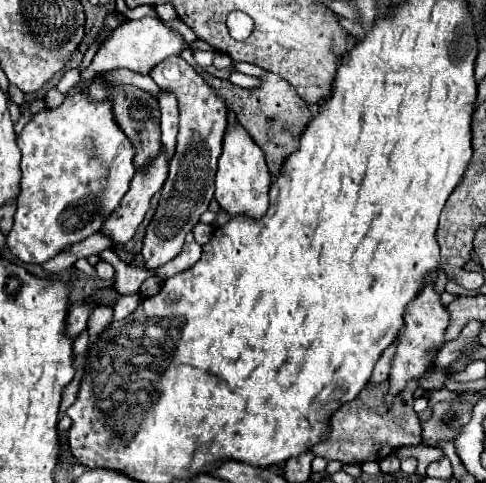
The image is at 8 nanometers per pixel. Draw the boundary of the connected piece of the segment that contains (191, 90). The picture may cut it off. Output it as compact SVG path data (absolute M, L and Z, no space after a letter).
M171 55L169 59L163 59L161 63L157 63L157 67L153 67L149 75L163 91L173 93L179 103L177 151L171 159L169 177L163 185L159 207L147 227L147 235L143 241L145 267L153 271L181 253L185 235L195 227L195 223L207 211L213 199L213 179L217 171L217 159L221 155L229 109L225 101L219 99L209 85L205 85L205 79L195 71L195 67L191 67L181 55Z

